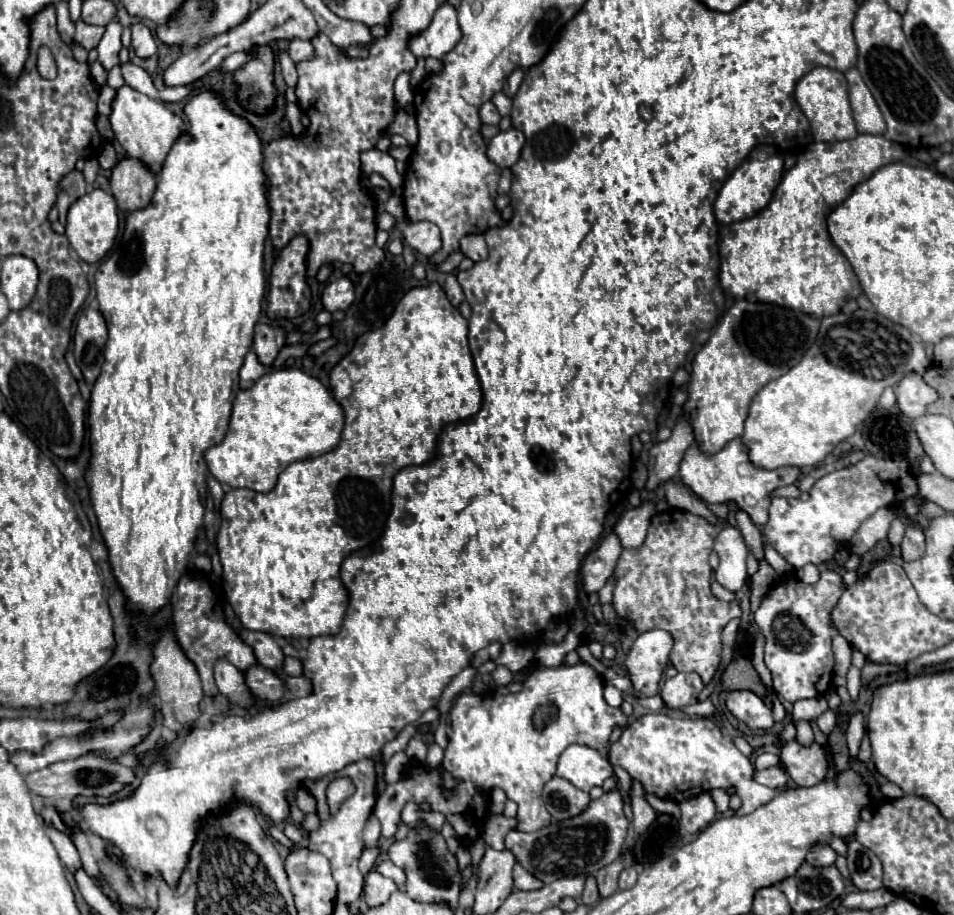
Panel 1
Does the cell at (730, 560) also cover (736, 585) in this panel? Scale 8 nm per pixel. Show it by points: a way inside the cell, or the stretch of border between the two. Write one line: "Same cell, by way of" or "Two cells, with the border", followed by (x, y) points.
Same cell, by way of (731, 573)

